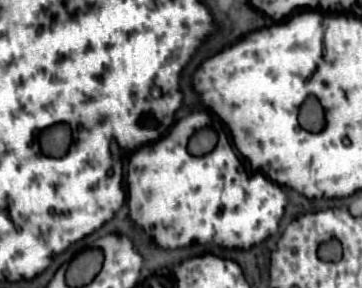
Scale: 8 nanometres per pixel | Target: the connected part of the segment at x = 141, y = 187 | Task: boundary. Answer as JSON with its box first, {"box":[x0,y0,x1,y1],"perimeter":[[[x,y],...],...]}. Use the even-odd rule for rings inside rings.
{"box":[125,111,287,249],"perimeter":[[[205,111],[187,115],[165,137],[135,151],[127,163],[125,185],[131,221],[163,249],[183,249],[209,241],[229,249],[251,249],[277,231],[287,203],[277,183],[243,165],[223,125]],[[211,125],[219,129],[215,149],[203,157],[189,155],[187,141],[193,131]]]}

